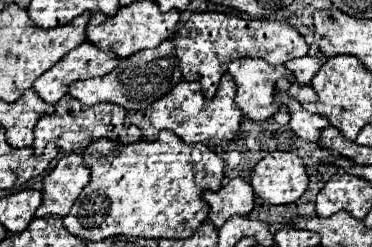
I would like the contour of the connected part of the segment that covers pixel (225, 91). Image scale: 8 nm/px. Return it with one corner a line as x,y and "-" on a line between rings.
230,74
222,76
218,92
210,100
200,94
200,88
196,82
182,80
172,88
172,92
168,92
162,100
154,102
150,108
146,108
142,112
128,112
124,124
138,126
142,130
144,140
156,140
160,130
172,130
186,144
202,142
206,146
218,146
218,144
230,142
234,138
234,134
238,132
240,120
242,120
242,112
234,104
234,96
236,96
236,84

